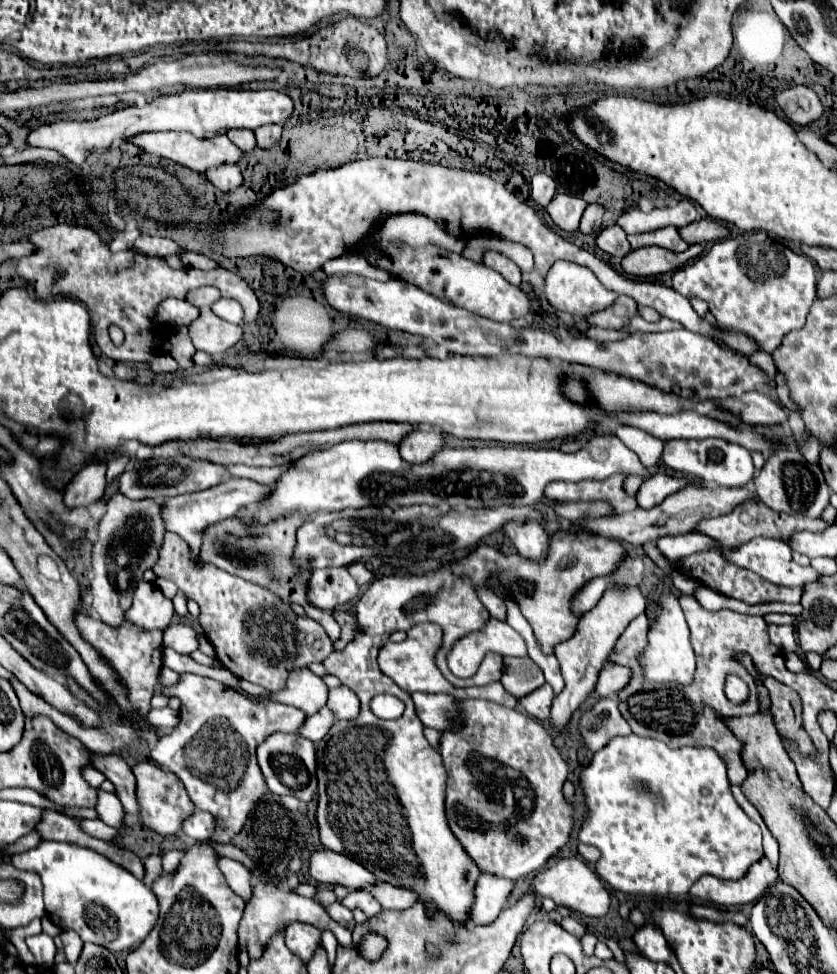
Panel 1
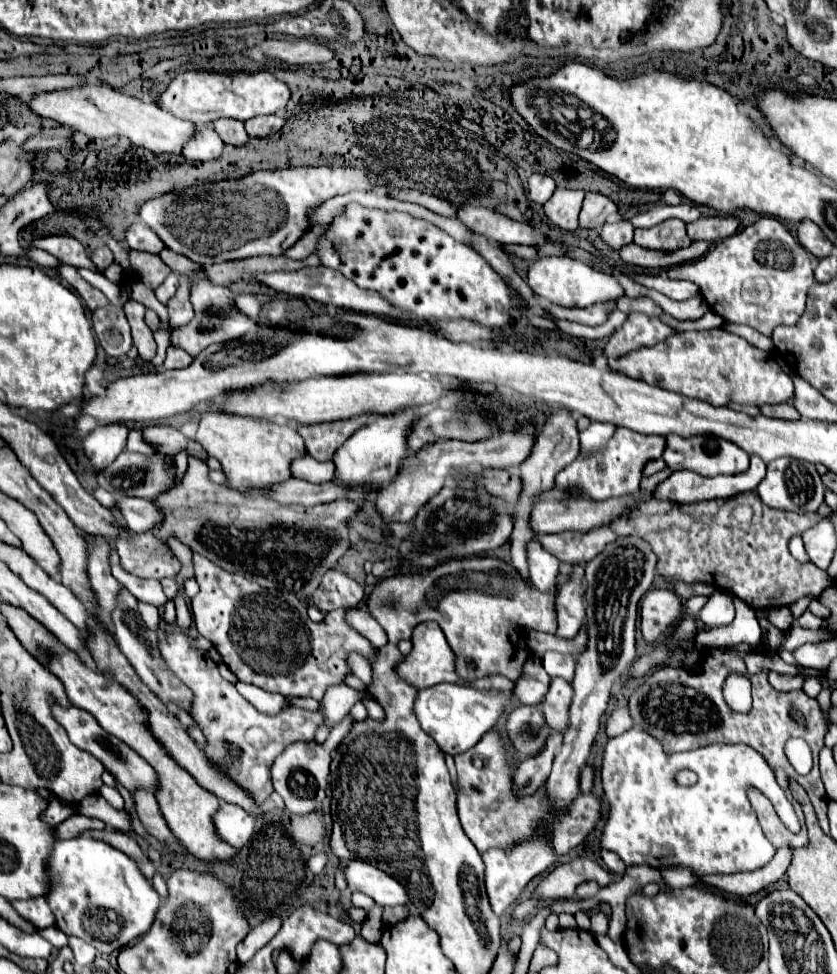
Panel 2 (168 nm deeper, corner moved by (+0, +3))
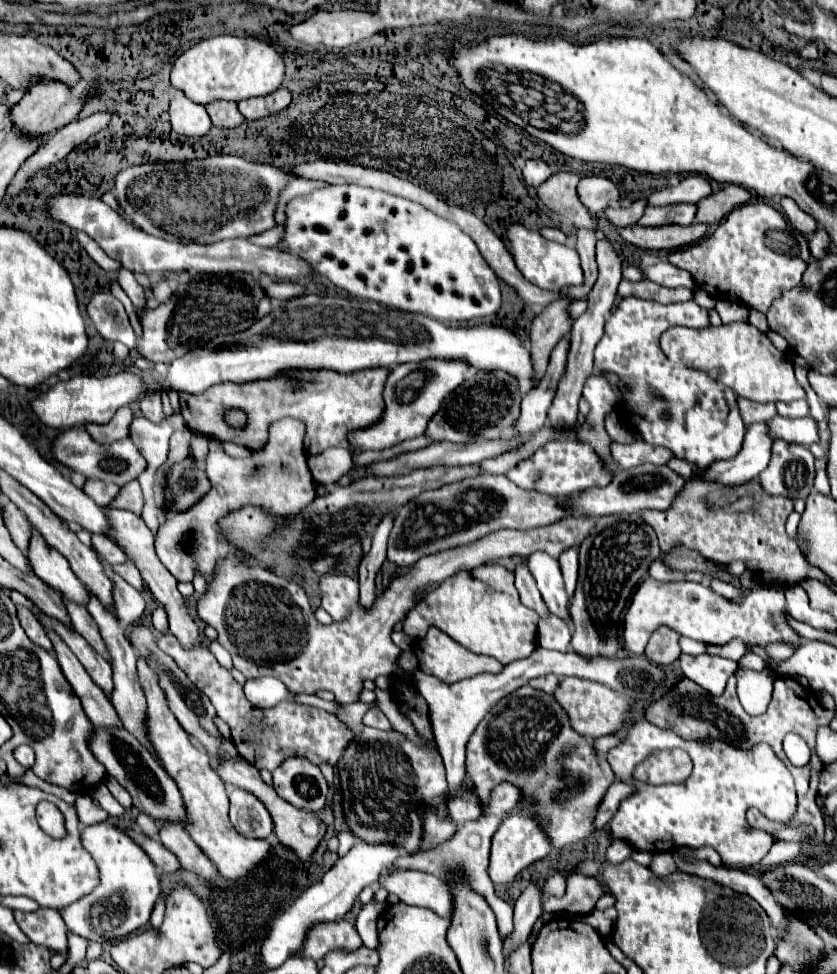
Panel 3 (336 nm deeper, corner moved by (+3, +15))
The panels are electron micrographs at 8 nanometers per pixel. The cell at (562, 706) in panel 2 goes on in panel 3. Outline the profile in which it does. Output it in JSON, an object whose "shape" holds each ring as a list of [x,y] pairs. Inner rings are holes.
{"shape":[[[564,677],[560,685],[556,687],[554,693],[556,701],[560,701],[560,707],[568,713],[568,719],[572,721],[572,729],[580,735],[590,735],[590,737],[604,737],[620,729],[626,721],[626,709],[628,709],[628,699],[620,697],[606,685],[594,683],[594,681],[580,681],[578,677]]]}

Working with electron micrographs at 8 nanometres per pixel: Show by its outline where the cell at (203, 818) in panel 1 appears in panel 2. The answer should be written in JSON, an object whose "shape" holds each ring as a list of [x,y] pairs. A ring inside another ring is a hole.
{"shape":[[[221,801],[221,807],[215,815],[217,833],[231,845],[245,847],[255,835],[255,817],[251,817],[243,807]]]}

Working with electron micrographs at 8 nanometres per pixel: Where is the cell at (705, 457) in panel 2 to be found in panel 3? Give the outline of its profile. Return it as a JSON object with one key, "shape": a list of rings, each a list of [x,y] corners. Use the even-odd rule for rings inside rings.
{"shape":[[[636,297],[622,299],[618,303],[618,307],[606,317],[604,335],[594,349],[594,367],[604,369],[604,371],[612,371],[612,373],[620,375],[626,385],[630,385],[632,395],[630,395],[628,403],[622,405],[620,415],[628,427],[634,427],[642,433],[646,443],[664,445],[666,449],[672,449],[672,453],[678,459],[684,459],[684,461],[698,465],[698,467],[708,467],[714,461],[736,457],[736,453],[740,451],[740,445],[744,441],[746,429],[744,429],[744,421],[738,413],[736,395],[732,389],[712,381],[702,371],[694,371],[694,369],[686,369],[686,367],[672,367],[668,363],[668,359],[664,357],[664,353],[658,347],[658,339],[668,327],[674,327],[674,325],[706,327],[708,325],[708,311],[698,307],[694,301],[662,305],[656,301],[644,301],[644,299],[636,299]],[[652,393],[656,393],[656,395],[660,393],[660,395],[664,395],[664,399],[662,401],[654,401],[654,399],[644,401],[644,395],[652,395]]]}

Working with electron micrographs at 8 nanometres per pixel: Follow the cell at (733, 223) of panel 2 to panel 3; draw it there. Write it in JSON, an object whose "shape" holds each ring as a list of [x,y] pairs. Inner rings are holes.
{"shape":[[[728,185],[710,197],[704,197],[704,201],[698,201],[696,207],[696,221],[706,225],[718,225],[734,207],[748,203],[750,193],[740,185]]]}

